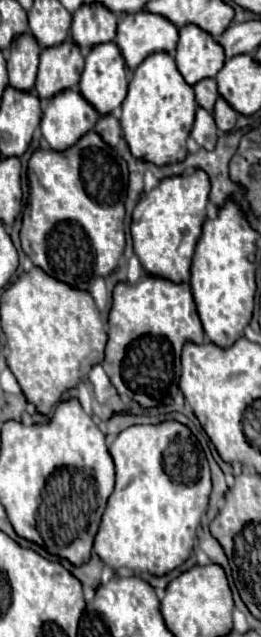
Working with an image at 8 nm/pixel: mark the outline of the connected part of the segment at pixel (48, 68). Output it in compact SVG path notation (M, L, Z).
M64 40L58 46L42 48L38 76L34 84L36 94L50 100L54 94L58 94L58 90L78 86L82 62L82 50L72 40Z

